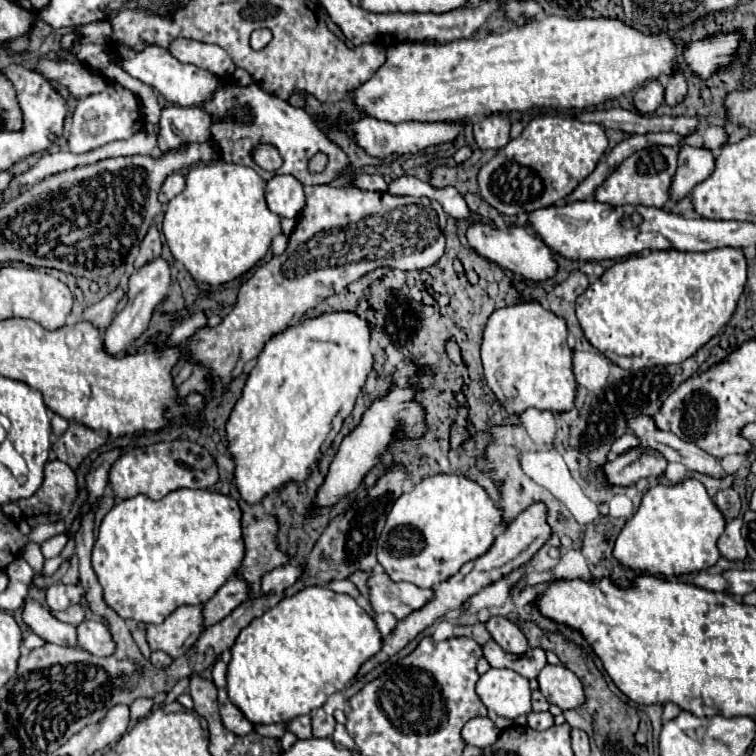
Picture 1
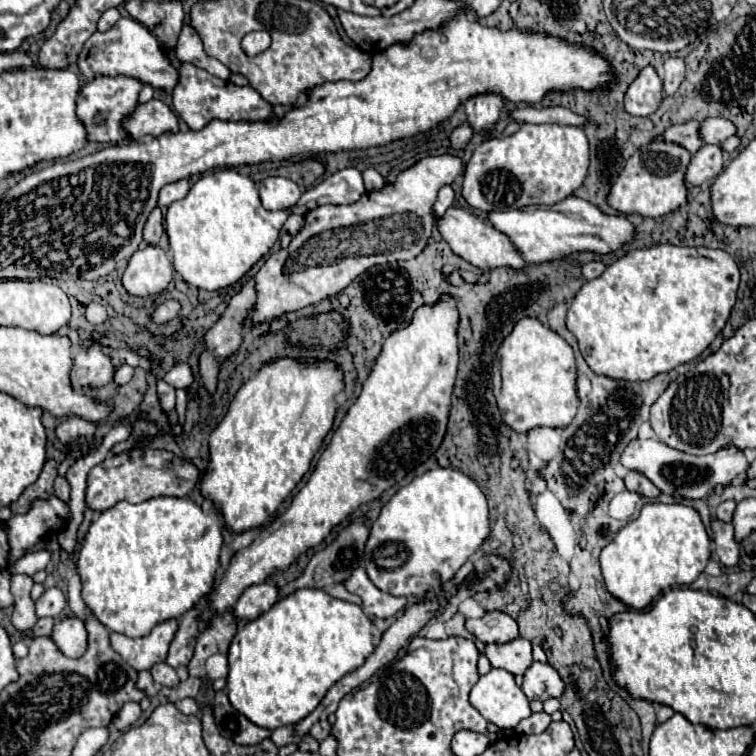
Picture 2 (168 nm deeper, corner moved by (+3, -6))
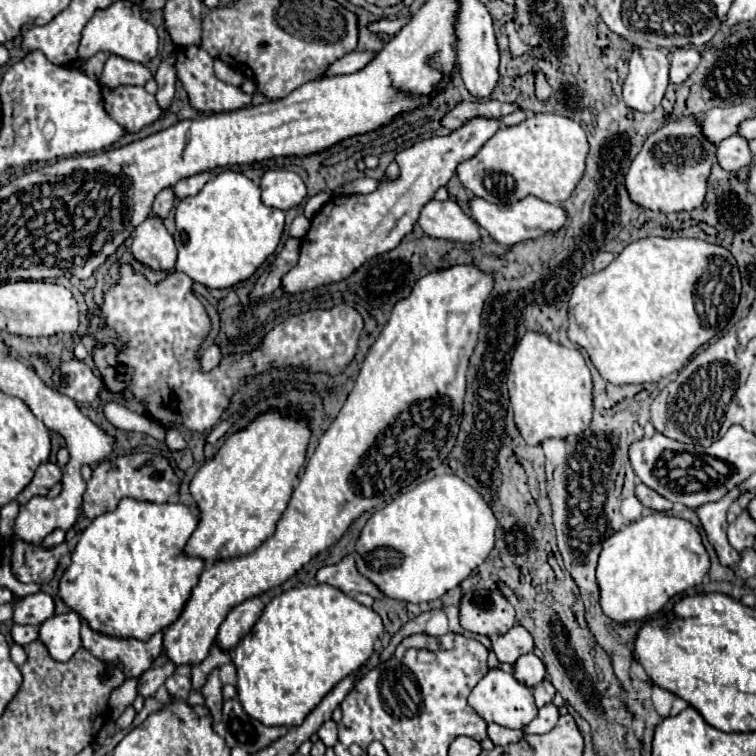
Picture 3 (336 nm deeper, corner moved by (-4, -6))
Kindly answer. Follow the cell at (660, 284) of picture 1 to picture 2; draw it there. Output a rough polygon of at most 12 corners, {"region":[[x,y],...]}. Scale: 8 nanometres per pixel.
{"region":[[627,251],[567,309],[593,373],[649,381],[723,329],[737,263]]}

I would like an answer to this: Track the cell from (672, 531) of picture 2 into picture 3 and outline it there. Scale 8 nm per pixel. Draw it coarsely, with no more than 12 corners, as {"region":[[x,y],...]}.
{"region":[[652,513],[604,541],[600,605],[618,623],[702,583],[698,527]]}

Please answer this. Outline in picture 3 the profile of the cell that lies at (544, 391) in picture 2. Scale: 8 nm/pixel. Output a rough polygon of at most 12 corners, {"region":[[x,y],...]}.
{"region":[[528,331],[510,363],[528,445],[592,421],[578,349]]}

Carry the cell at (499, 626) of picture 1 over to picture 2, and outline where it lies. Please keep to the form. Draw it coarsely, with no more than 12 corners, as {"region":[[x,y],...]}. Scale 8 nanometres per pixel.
{"region":[[501,611],[465,619],[483,643],[507,643],[519,635],[517,623]]}

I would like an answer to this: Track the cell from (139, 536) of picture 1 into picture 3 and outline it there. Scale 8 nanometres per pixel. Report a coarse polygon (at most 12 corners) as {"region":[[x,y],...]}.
{"region":[[122,499],[80,533],[60,597],[94,631],[148,641],[204,559],[198,515]]}

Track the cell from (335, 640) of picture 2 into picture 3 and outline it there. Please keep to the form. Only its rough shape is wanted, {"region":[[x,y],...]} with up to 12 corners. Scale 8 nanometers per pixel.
{"region":[[330,585],[274,597],[234,649],[238,699],[300,725],[382,619]]}

